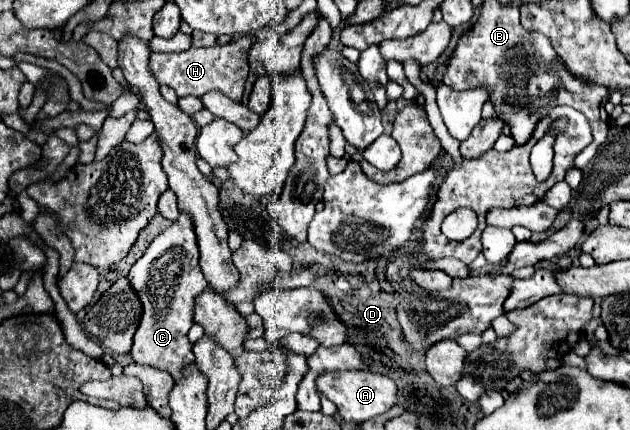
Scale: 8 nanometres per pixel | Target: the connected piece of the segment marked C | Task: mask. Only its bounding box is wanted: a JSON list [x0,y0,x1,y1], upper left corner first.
[128,212,208,380]

